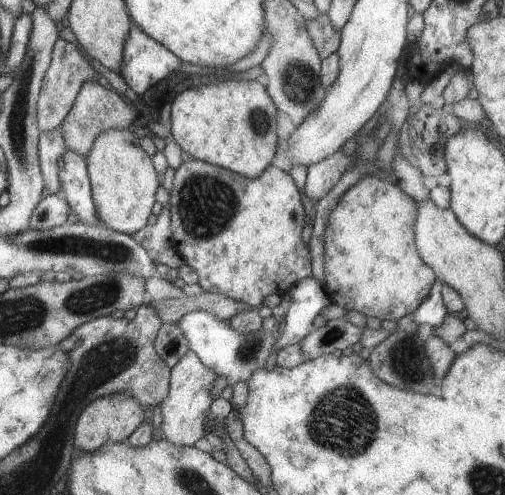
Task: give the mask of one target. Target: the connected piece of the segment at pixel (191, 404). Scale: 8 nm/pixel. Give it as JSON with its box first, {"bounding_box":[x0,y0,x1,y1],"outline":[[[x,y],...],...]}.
{"bounding_box":[159,350,217,447],"outline":[[[190,350],[169,369],[168,394],[159,402],[160,432],[169,443],[193,447],[194,442],[207,432],[204,418],[208,417],[209,406],[212,402],[210,389],[216,377],[217,374],[212,369],[206,368]]]}

